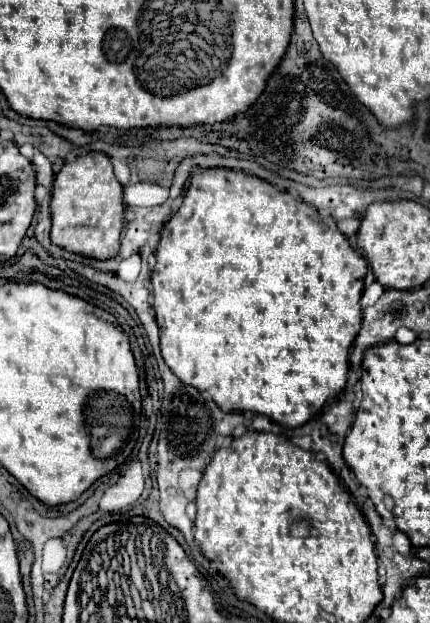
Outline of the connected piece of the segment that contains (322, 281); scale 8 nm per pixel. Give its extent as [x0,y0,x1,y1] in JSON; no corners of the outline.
[152,167,366,427]

